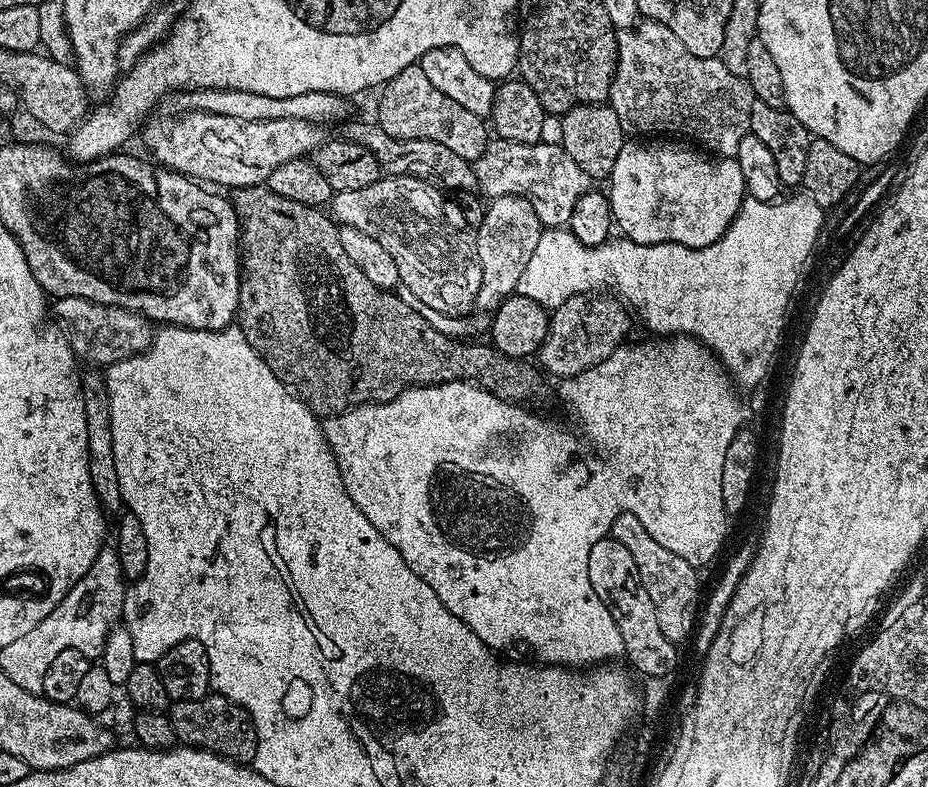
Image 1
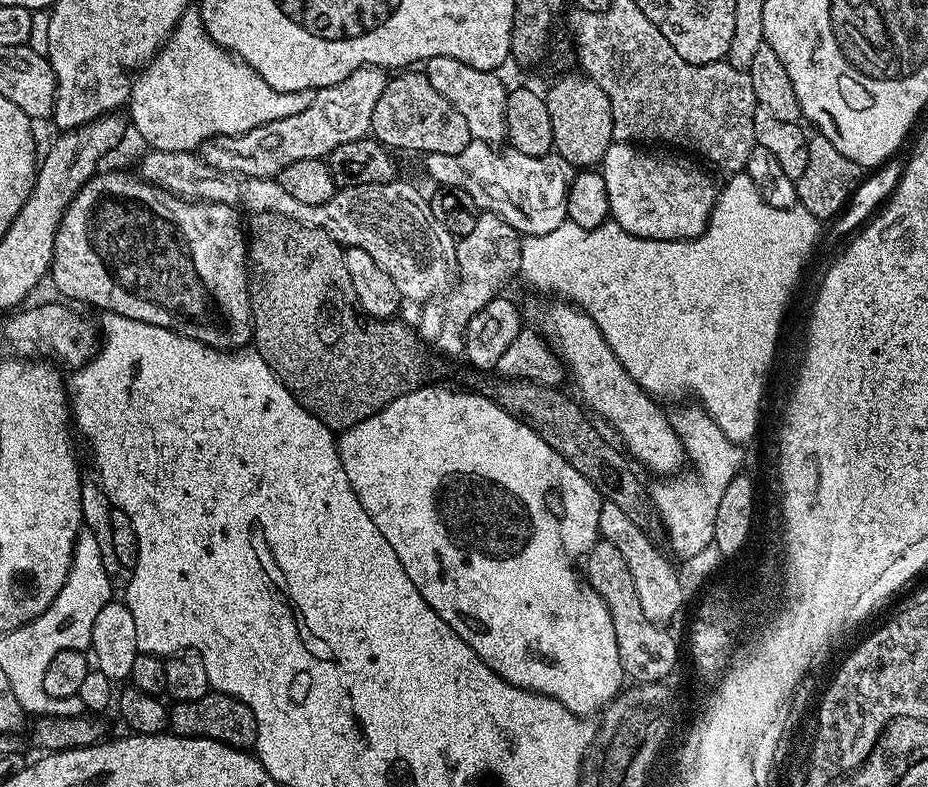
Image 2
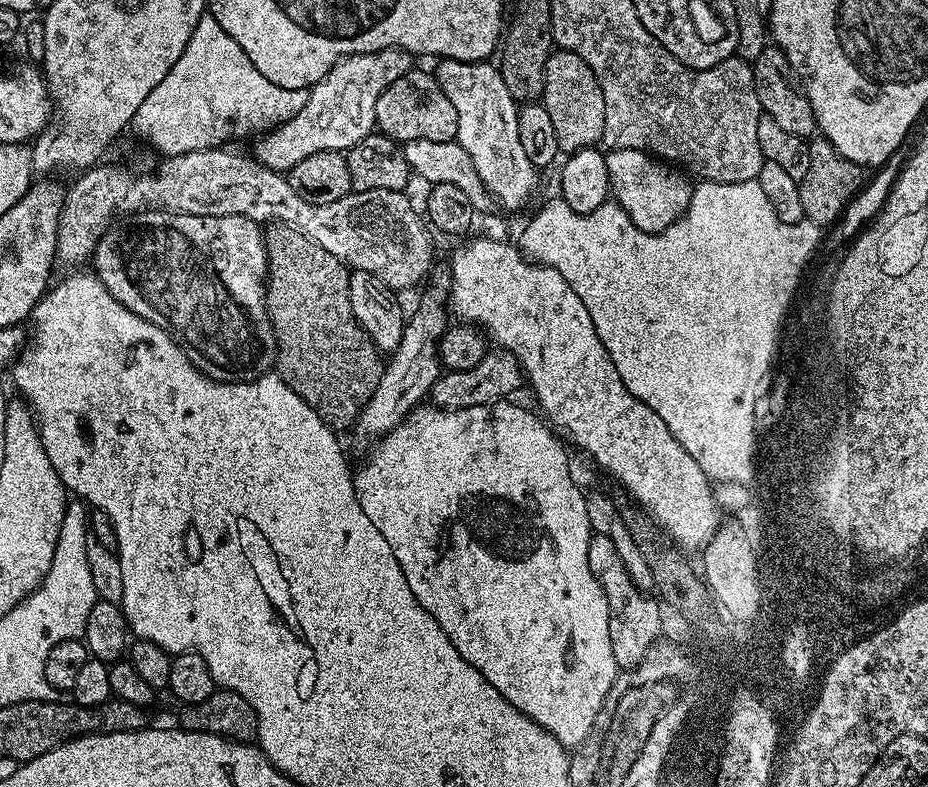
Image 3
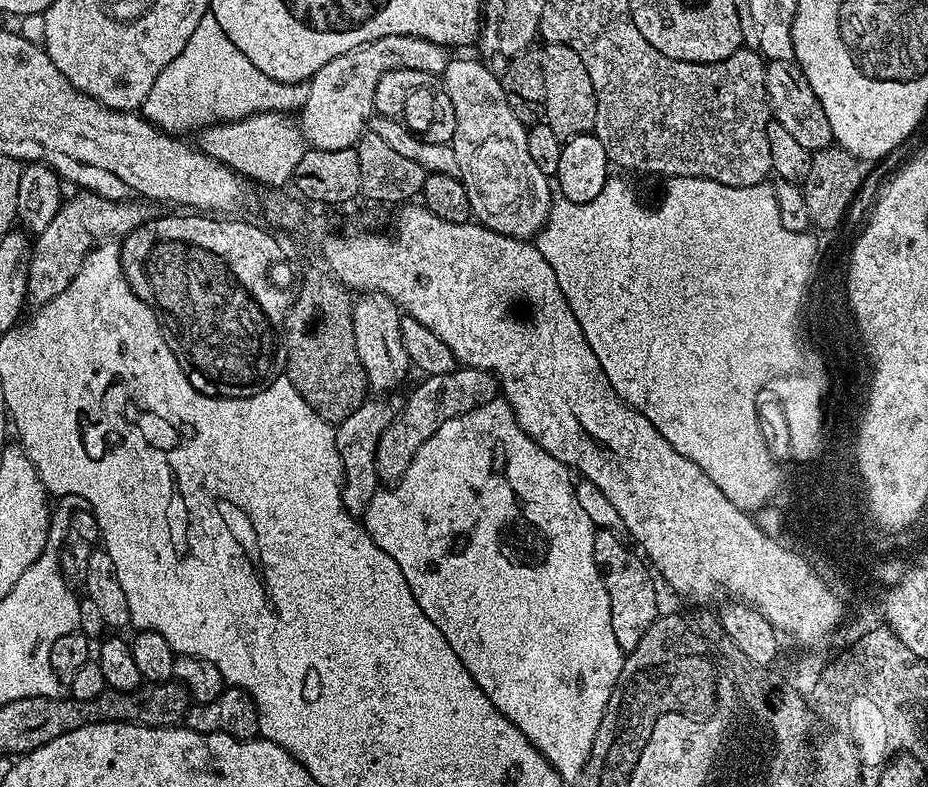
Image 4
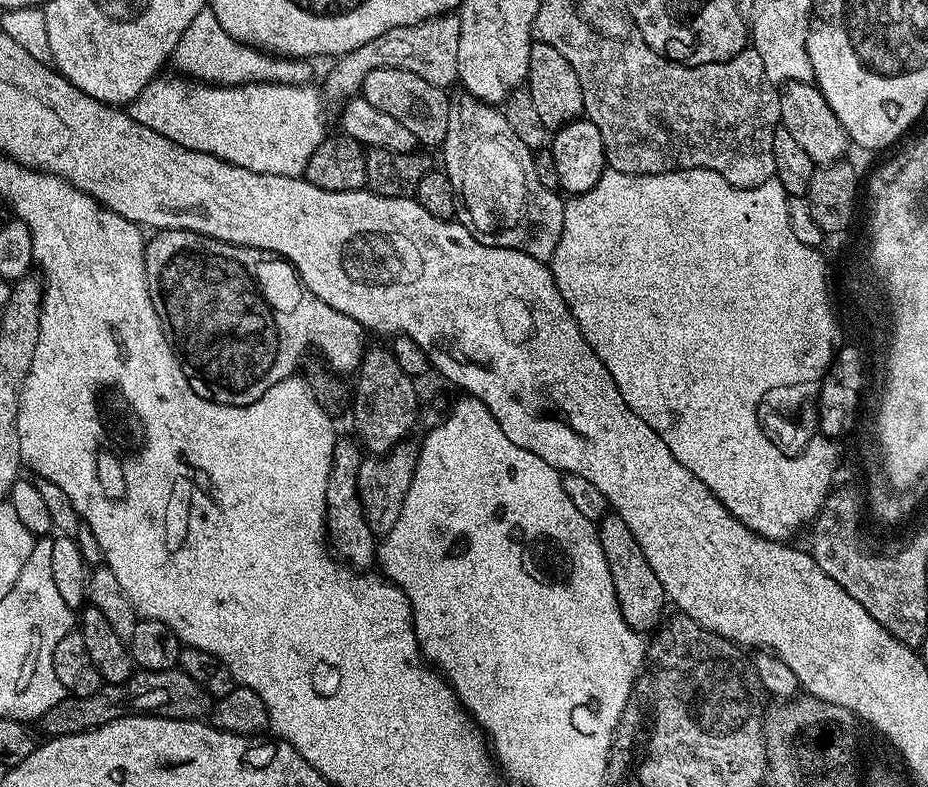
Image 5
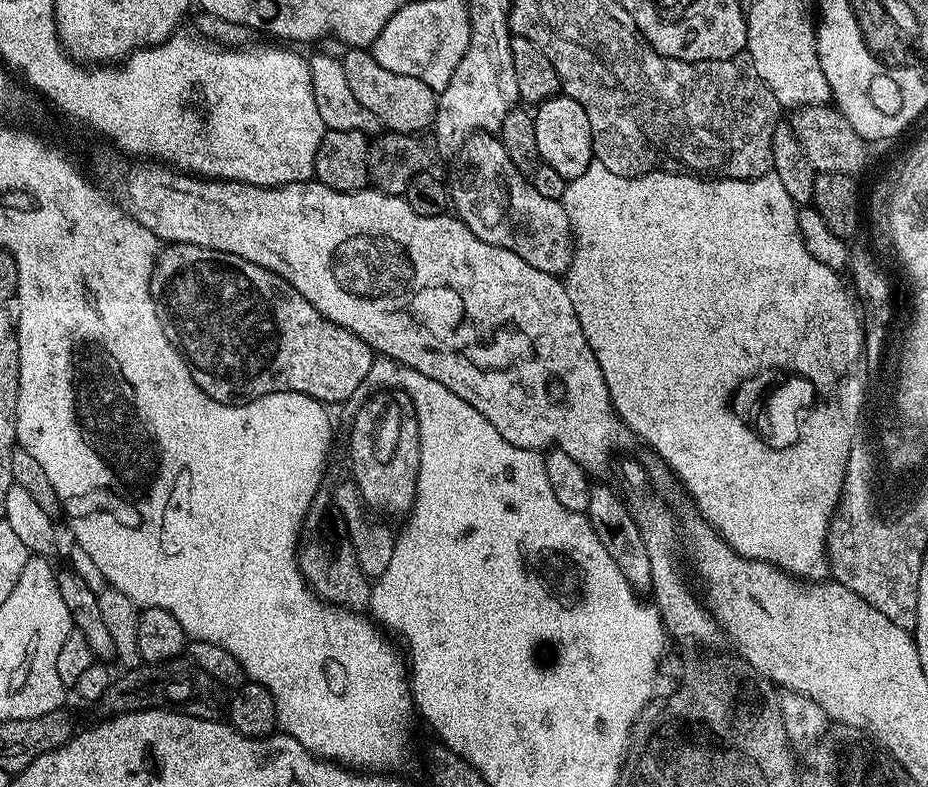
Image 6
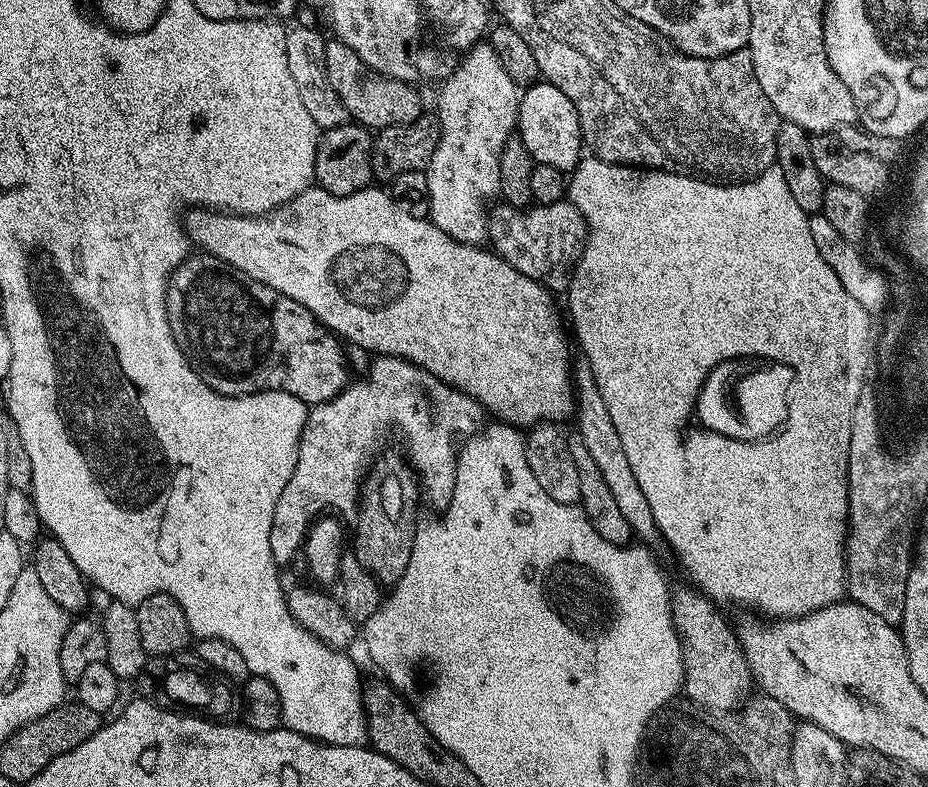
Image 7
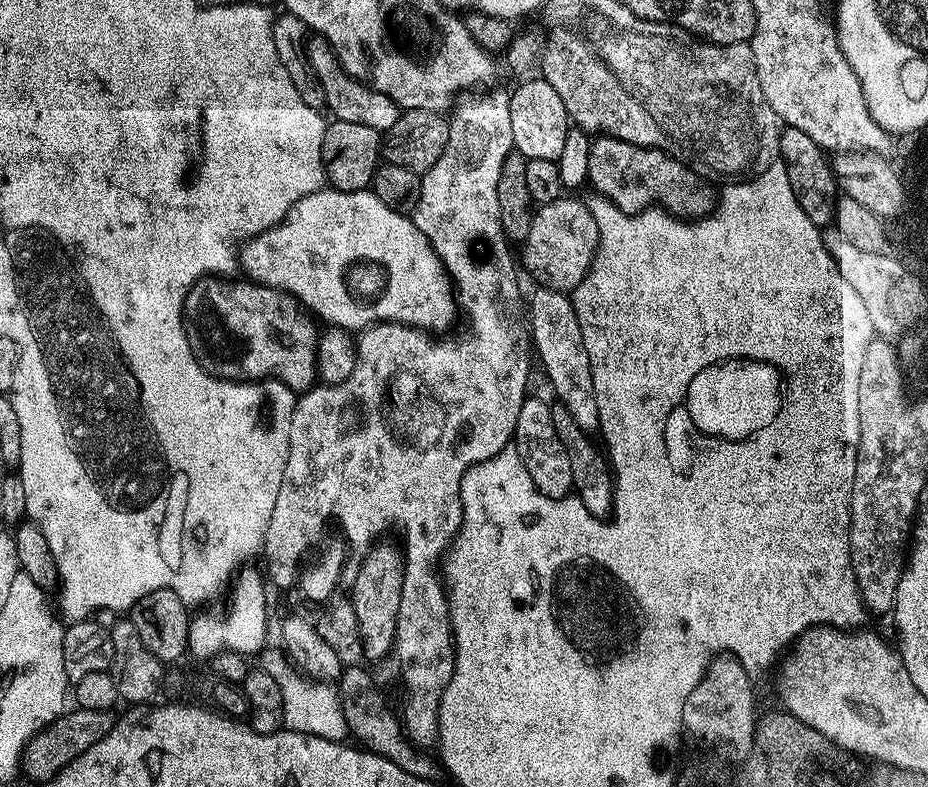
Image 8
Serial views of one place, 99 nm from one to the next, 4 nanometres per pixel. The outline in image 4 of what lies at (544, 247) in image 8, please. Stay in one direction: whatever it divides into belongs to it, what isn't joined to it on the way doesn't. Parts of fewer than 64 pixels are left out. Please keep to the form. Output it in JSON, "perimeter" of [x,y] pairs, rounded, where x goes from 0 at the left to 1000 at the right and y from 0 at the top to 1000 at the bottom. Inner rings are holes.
{"perimeter":[[[487,74],[476,93],[476,105],[489,135],[491,164],[485,182],[491,197],[491,217],[496,233],[500,235],[500,245],[509,263],[512,283],[520,285],[542,300],[553,300],[555,305],[572,306],[591,280],[597,239],[592,225],[580,216],[580,211],[575,211],[575,201],[571,201],[569,163],[558,150],[553,128],[543,114],[540,98],[536,93],[533,97],[524,83],[516,81],[513,76]]]}

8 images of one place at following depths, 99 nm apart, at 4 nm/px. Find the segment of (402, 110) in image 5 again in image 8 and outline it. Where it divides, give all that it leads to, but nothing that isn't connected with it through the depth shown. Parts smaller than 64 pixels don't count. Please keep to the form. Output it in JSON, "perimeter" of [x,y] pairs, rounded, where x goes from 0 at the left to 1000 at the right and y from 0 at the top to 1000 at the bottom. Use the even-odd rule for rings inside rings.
{"perimeter":[[[339,43],[333,44],[330,51],[330,70],[332,81],[336,85],[336,91],[339,93],[341,100],[344,102],[345,111],[349,113],[352,141],[358,141],[359,144],[357,146],[361,151],[367,152],[369,155],[390,155],[390,160],[403,160],[403,165],[407,165],[412,170],[417,168],[420,160],[425,160],[425,155],[429,155],[433,141],[429,133],[418,125],[416,119],[403,114],[399,108],[392,107],[389,102],[378,100],[375,90],[364,79],[362,66],[353,57],[351,48]]]}

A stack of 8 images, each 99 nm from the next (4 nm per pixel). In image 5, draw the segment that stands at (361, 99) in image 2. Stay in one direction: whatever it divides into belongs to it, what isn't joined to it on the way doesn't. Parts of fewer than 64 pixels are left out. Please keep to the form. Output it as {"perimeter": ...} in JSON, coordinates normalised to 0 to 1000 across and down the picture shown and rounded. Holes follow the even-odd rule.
{"perimeter":[[[480,18],[470,20],[467,25],[429,33],[425,38],[416,38],[416,43],[407,43],[407,48],[386,58],[386,64],[377,64],[359,80],[362,83],[355,89],[353,98],[349,102],[348,121],[352,126],[355,122],[358,127],[366,127],[365,130],[383,123],[392,111],[394,94],[404,86],[442,89],[442,94],[450,94],[450,99],[459,99],[459,104],[468,109],[486,113],[486,107],[492,105],[495,32],[495,19]]]}

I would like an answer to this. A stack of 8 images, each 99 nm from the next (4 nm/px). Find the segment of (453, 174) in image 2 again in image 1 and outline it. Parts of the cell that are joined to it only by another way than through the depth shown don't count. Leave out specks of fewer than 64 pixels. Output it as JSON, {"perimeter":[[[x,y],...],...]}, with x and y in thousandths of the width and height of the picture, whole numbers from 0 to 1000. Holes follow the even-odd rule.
{"perimeter":[[[531,177],[511,206],[513,231],[523,250],[561,249],[568,254],[587,291],[607,290],[614,277],[614,267],[619,267],[619,257],[639,238],[640,230],[602,182],[591,182],[555,183],[548,178]]]}

